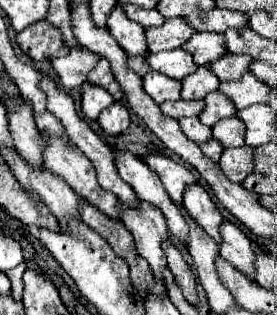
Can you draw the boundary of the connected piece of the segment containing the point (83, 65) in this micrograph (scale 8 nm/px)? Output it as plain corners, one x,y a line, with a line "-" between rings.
77,46
71,48
67,56
55,58
51,64
61,80
61,86
65,90
71,90
71,88
79,88
87,80
87,74
97,66
99,58
101,58
99,54

